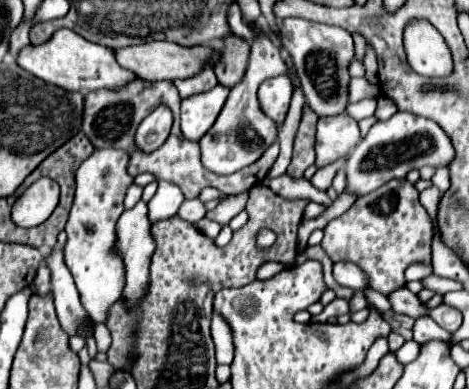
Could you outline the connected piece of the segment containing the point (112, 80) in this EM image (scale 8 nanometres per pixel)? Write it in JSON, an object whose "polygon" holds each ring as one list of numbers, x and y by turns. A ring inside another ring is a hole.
{"polygon":[[59,29,47,43,25,47,17,57,17,63,25,71,43,79,45,83,57,85,65,91,79,91,79,93,99,91,99,89,119,91,137,79,135,73,131,73,129,69,123,69,117,63,113,49,85,41,81,35,77,35,69,29]]}

